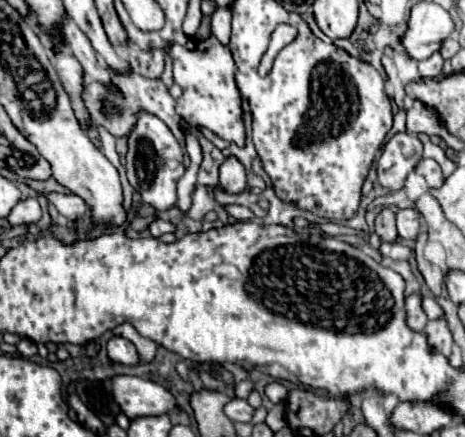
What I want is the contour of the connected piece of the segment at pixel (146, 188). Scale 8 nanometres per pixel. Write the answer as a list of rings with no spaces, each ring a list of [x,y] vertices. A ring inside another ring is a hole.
[[[142,113],[138,119],[136,129],[128,137],[128,155],[126,155],[126,175],[134,191],[140,193],[142,201],[156,211],[168,211],[176,207],[178,195],[176,185],[184,175],[182,163],[182,149],[174,139],[172,131],[166,127],[164,121],[150,113]]]

